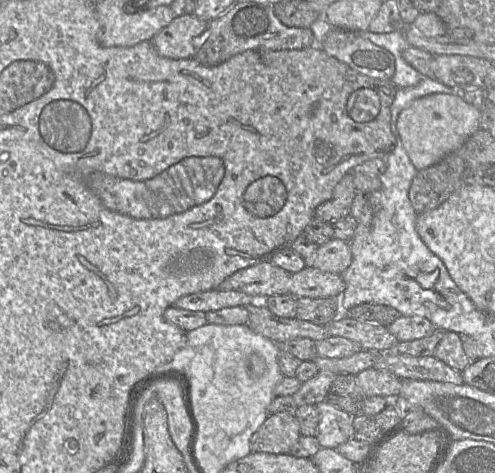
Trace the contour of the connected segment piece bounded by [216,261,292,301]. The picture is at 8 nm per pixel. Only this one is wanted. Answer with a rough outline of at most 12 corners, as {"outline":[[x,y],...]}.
{"outline":[[270,261],[238,270],[216,289],[255,299],[289,293],[292,274]]}

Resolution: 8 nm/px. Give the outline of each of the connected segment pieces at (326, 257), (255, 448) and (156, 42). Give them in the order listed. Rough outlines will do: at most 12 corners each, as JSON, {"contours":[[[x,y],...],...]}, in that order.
{"contours":[[[331,238],[307,265],[342,274],[352,262],[350,242]],[[293,411],[268,415],[252,452],[285,454],[301,437]],[[175,17],[151,42],[170,59],[194,56],[209,22]]]}

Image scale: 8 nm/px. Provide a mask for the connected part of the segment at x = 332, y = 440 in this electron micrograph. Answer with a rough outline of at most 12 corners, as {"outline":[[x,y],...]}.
{"outline":[[329,403],[317,405],[322,448],[354,438],[353,415]]}

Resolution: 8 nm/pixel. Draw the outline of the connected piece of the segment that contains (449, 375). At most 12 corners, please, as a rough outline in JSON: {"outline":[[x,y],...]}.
{"outline":[[381,352],[375,367],[401,380],[463,384],[437,357]]}

